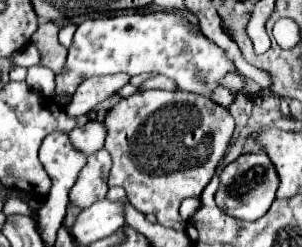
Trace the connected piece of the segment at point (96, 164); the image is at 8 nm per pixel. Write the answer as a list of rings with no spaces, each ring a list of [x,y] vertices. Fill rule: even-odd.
[[[104,148],[98,150],[94,158],[88,158],[86,166],[80,170],[76,184],[70,190],[70,204],[78,208],[86,208],[98,200],[104,200],[108,192],[106,178],[108,178],[110,166],[112,166],[110,154],[106,154]]]

